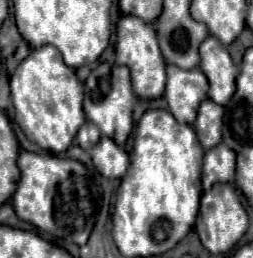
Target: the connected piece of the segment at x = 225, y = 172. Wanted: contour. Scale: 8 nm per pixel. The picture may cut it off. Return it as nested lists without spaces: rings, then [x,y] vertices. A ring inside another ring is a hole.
[[[223,142],[217,144],[213,150],[205,152],[203,158],[203,190],[209,190],[213,182],[231,182],[235,178],[235,154]]]

